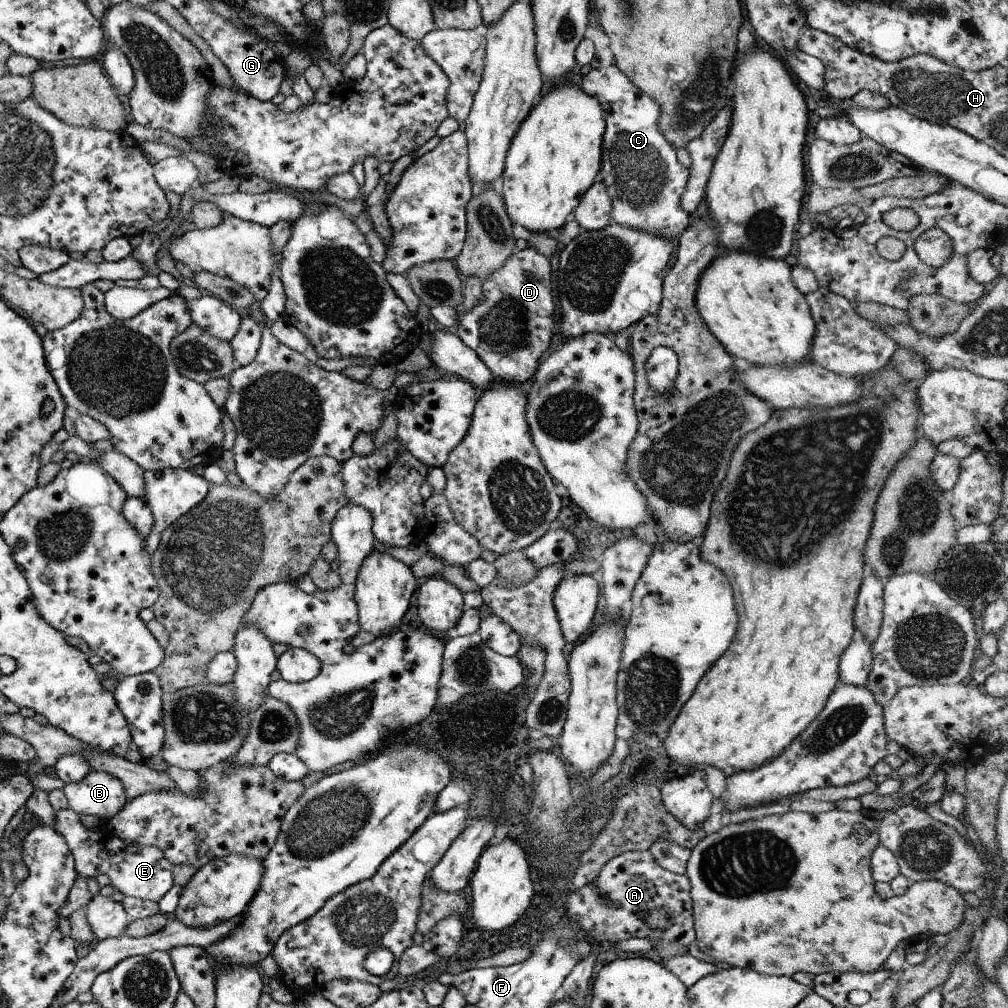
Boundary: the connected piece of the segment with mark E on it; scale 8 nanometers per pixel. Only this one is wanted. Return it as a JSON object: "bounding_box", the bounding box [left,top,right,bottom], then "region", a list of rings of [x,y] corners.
{"bounding_box":[54,808,174,902],"region":[[[72,808],[54,810],[54,826],[66,840],[75,860],[76,872],[80,877],[88,879],[105,874],[111,885],[126,897],[141,898],[158,902],[173,887],[172,868],[174,865],[164,856],[164,850],[156,846],[134,846],[120,840],[112,829],[103,826],[87,828],[80,820],[80,814]]]}

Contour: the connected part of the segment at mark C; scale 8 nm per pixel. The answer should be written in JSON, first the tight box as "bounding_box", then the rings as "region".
{"bounding_box":[579,60,691,239],"region":[[[609,60],[582,76],[579,86],[596,98],[604,110],[606,132],[599,179],[612,200],[612,222],[669,239],[682,234],[691,220],[680,206],[690,171],[678,161],[676,149],[658,130],[658,102],[632,84]]]}

